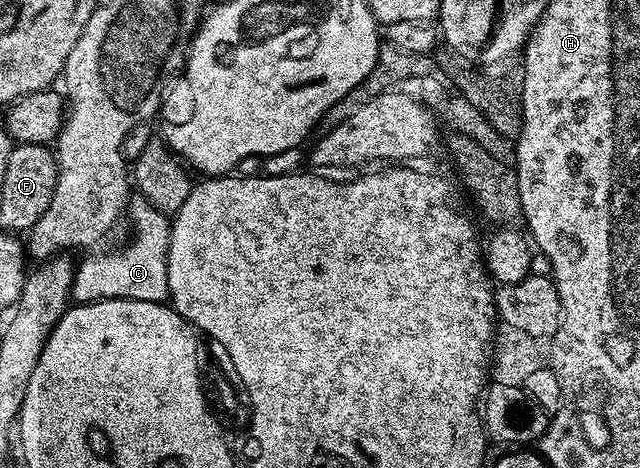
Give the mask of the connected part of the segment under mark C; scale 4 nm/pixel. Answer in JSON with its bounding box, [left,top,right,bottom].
[71,200,171,304]

